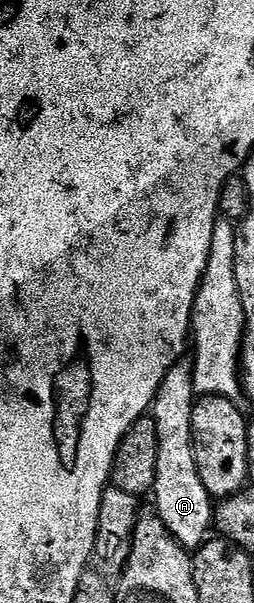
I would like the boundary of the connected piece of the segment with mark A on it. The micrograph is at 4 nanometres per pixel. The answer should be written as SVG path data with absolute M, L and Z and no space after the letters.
M187 361L174 363L155 395L153 418L157 425L159 449L153 500L155 499L154 510L159 520L166 525L175 540L182 547L198 549L212 534L216 508L211 494L205 489L205 485L201 485L201 477L197 473L193 449L193 409L197 396L191 368L192 364Z

